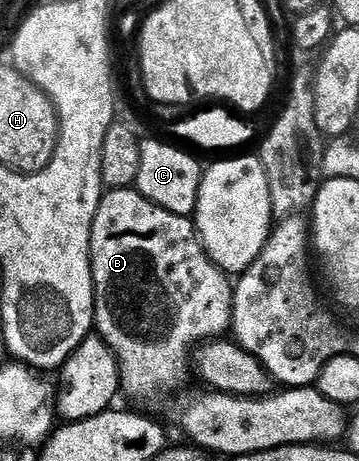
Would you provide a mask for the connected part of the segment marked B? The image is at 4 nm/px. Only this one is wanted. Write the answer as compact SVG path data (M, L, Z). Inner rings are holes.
M137 189L111 190L103 193L102 202L98 205L98 215L94 217L92 224L90 263L94 277L94 330L97 337L103 338L108 344L108 348L114 352L118 361L121 389L130 398L154 398L157 396L158 390L160 393L166 394L169 390L184 385L186 377L191 377L192 374L192 351L195 347L207 340L221 338L231 329L230 321L234 311L234 286L223 270L207 258L202 240L198 237L197 225L190 218L176 216L172 212L152 204L143 194L139 194Z

